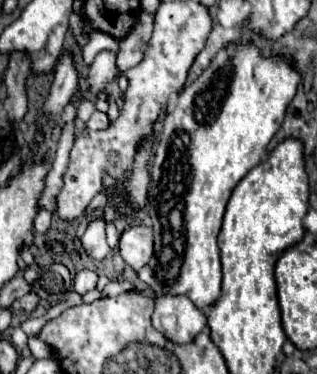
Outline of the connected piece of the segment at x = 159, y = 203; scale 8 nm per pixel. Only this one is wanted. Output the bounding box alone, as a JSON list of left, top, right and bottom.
[138,45,300,309]

